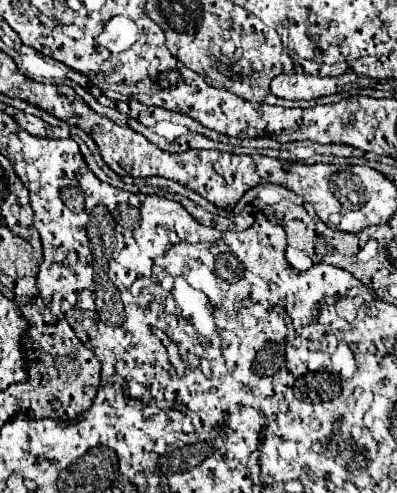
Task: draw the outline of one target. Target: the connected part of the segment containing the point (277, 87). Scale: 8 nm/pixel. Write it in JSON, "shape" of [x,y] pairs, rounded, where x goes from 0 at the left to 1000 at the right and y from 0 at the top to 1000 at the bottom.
{"shape":[[[864,148],[854,156],[793,156],[793,152],[703,152],[683,168],[683,189],[720,203],[798,201],[798,197],[884,185],[899,152]]]}

